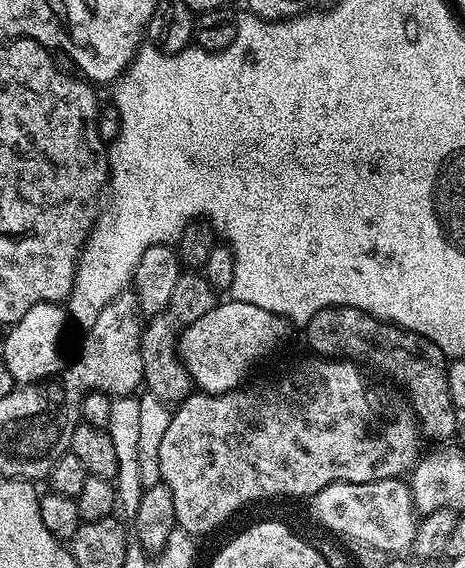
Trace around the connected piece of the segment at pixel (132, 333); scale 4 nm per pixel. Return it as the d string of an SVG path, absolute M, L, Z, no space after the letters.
M122 290L113 300L97 311L95 325L84 332L81 339L81 352L73 364L66 366L65 399L73 405L80 404L83 396L91 391L103 391L110 397L132 395L145 382L143 373L143 353L141 352L141 332L143 316L138 310L132 290Z

